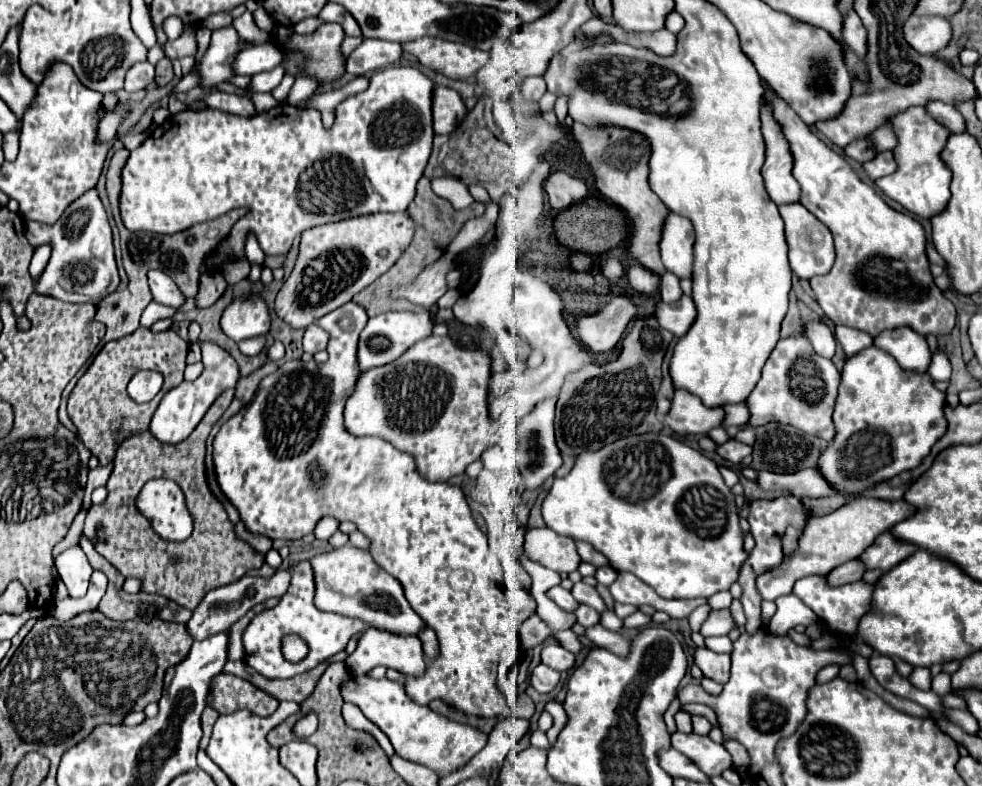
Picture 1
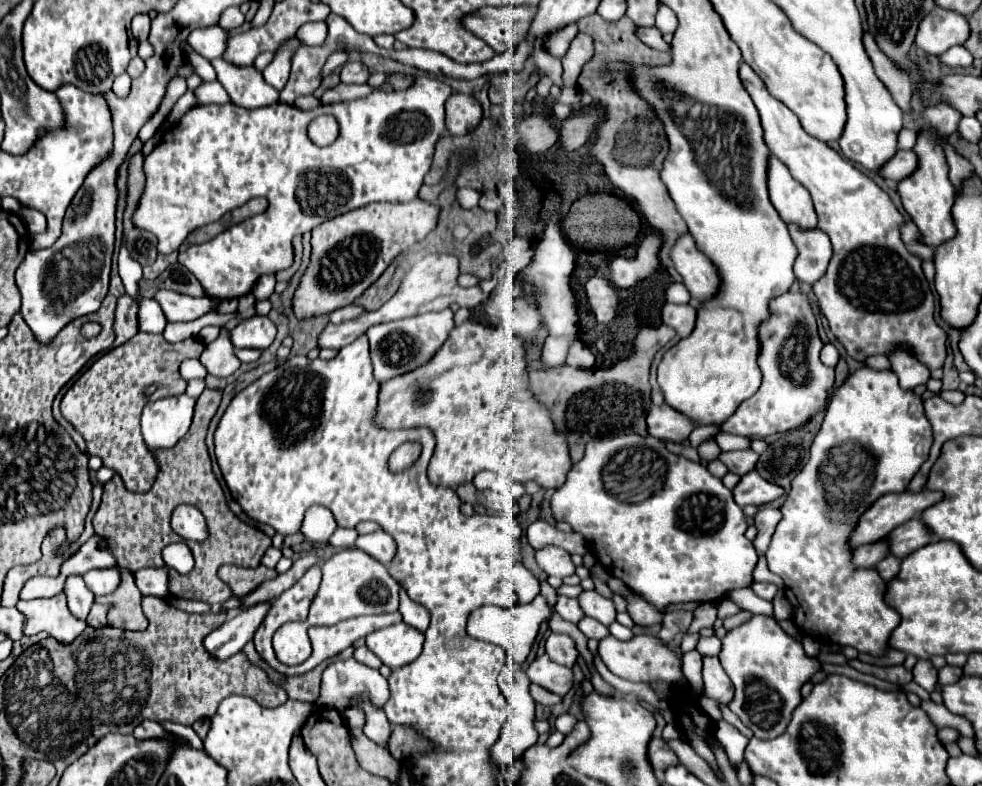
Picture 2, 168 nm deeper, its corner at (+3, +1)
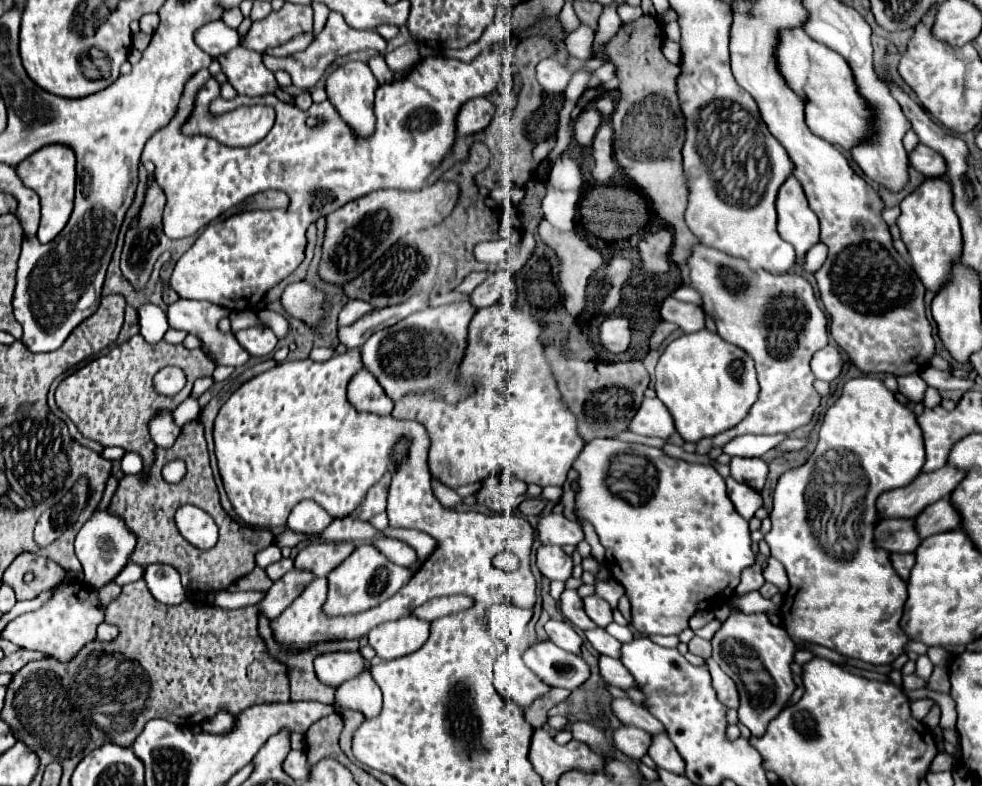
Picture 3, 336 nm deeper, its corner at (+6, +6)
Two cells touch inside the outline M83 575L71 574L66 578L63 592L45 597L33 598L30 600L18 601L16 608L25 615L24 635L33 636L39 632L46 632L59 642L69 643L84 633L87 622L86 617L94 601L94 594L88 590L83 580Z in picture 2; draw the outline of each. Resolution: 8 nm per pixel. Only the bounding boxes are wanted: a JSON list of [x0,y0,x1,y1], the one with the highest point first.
[[63,574,94,621],[16,592,87,643]]

